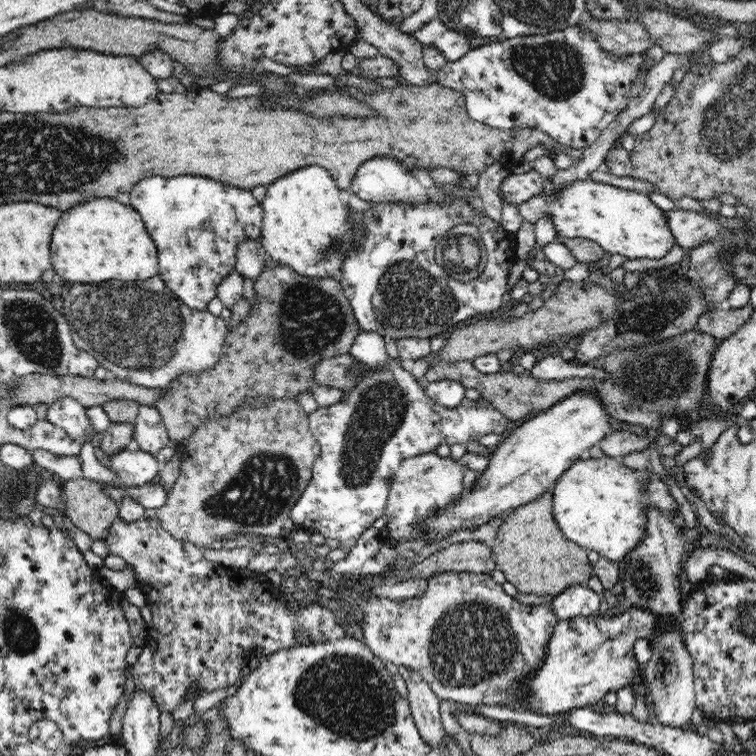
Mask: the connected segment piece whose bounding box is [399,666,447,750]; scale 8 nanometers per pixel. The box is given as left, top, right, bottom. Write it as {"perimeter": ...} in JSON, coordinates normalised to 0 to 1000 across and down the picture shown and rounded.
{"perimeter":[[[529,881],[528,888],[538,905],[540,927],[554,974],[567,989],[585,989],[591,967],[583,954],[581,921],[544,884]]]}

